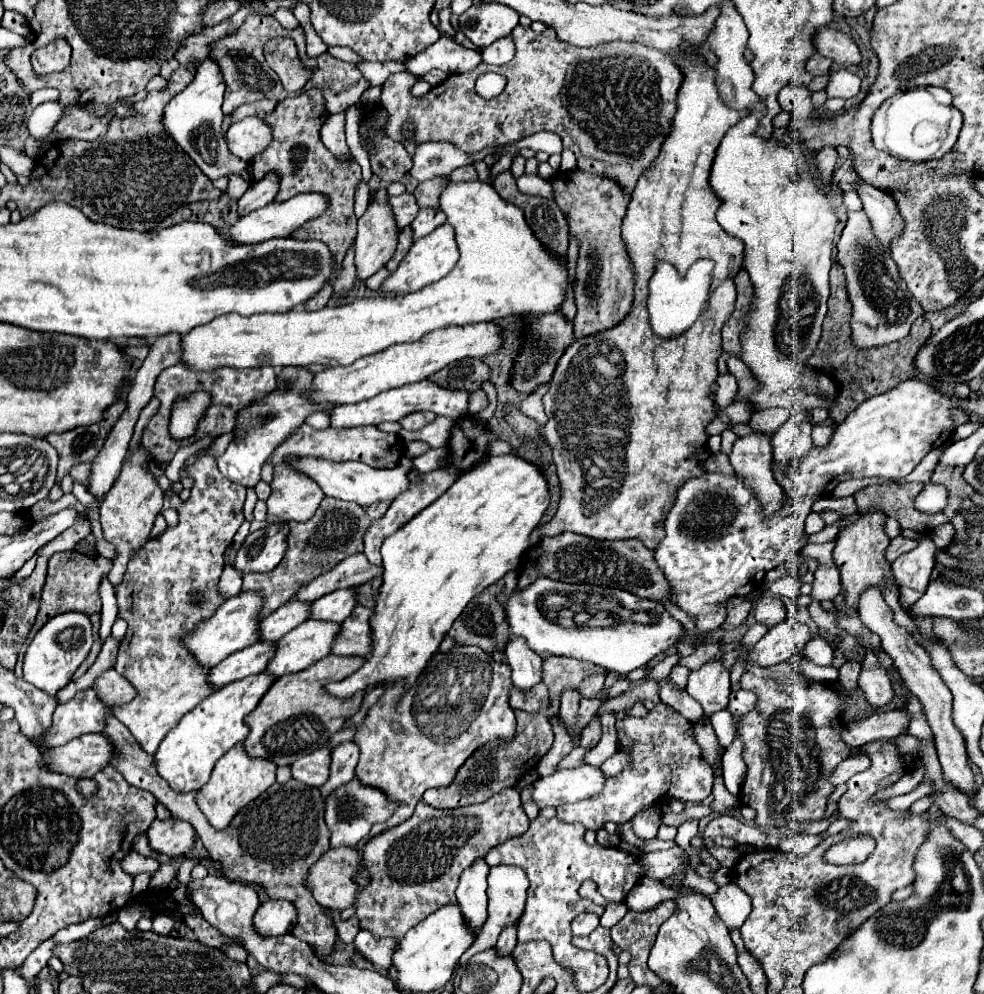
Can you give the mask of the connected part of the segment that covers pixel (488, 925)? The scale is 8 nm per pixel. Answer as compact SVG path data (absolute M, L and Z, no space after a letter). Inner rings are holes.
M494 866L488 876L488 920L484 922L478 940L472 944L472 948L460 958L460 964L466 964L476 952L482 952L486 948L492 948L498 940L498 934L504 926L514 924L522 916L522 906L526 902L526 890L528 890L528 876L516 866Z

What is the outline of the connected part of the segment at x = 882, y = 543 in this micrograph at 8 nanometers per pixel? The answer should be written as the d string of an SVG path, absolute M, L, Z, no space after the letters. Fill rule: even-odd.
M870 508L858 522L850 524L844 528L838 538L836 538L836 548L834 548L834 564L840 568L840 578L842 578L842 590L844 590L844 604L850 608L858 606L860 594L868 588L878 588L886 590L896 586L890 562L886 560L884 552L890 544L890 538L884 534L882 524L886 516L878 512L876 508Z

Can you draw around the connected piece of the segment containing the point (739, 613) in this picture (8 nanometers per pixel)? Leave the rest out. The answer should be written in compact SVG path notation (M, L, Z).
M736 596L729 600L727 604L728 615L720 626L721 629L731 630L745 621L752 607L752 603L747 600L746 596Z

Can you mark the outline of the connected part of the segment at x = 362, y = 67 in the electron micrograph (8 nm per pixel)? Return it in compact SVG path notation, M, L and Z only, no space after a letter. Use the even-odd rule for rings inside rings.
M358 62L356 68L362 72L362 76L374 86L374 84L384 84L384 80L394 74L406 70L402 62Z

